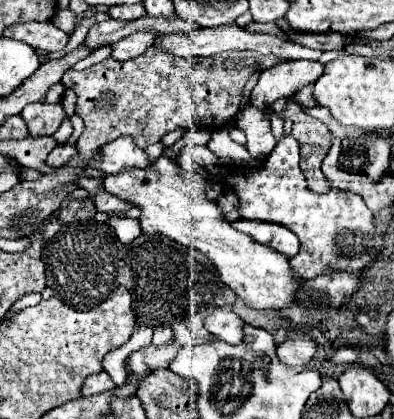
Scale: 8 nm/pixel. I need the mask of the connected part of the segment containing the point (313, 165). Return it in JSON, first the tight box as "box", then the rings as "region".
{"box":[280,102,334,194],"region":[[[294,102],[286,104],[286,112],[280,114],[280,118],[284,118],[284,116],[294,122],[292,136],[300,142],[300,154],[302,154],[300,168],[302,168],[306,180],[308,180],[308,188],[312,188],[318,194],[328,192],[330,184],[324,178],[320,164],[322,164],[322,160],[326,158],[326,154],[332,146],[334,136],[332,136],[330,128],[324,122],[306,114]]]}

